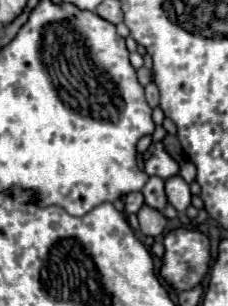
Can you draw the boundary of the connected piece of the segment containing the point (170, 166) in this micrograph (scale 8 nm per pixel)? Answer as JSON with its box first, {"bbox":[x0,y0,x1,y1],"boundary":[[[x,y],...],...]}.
{"bbox":[145,143,179,179],"boundary":[[[157,143],[153,155],[149,157],[149,161],[145,161],[145,173],[157,175],[161,179],[167,179],[167,177],[179,173],[179,165],[177,165],[177,161],[173,161],[169,157],[165,147],[161,143]]]}

